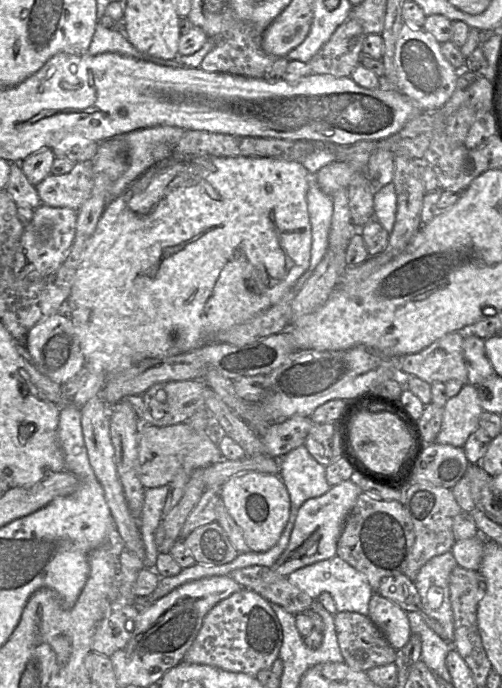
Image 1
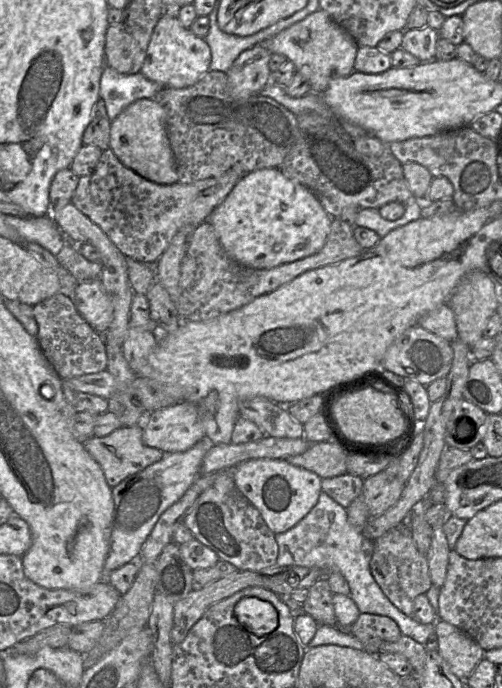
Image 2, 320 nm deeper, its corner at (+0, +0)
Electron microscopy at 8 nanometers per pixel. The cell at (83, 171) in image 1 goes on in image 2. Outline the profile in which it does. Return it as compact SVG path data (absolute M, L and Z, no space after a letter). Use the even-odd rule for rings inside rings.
M108 148L102 152L95 170L90 175L80 177L71 204L95 223L126 257L154 266L176 233L184 226L197 228L203 223L247 173L250 172L244 172L242 167L233 167L219 176L194 183L163 185L147 180L126 167Z

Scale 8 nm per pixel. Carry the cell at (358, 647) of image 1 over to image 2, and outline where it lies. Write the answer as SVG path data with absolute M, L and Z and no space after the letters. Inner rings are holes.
M360 613L347 630L363 643L365 651L375 655L380 654L381 644L396 641L402 635L392 618L372 613Z

